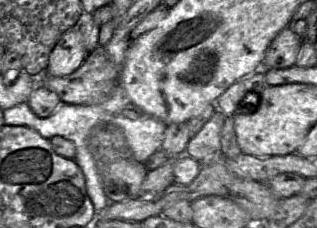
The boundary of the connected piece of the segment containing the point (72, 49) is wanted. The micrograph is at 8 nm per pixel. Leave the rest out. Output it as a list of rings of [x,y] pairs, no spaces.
[[[74,26],[67,30],[56,43],[44,74],[51,77],[68,76],[81,66],[88,55],[82,34]]]

